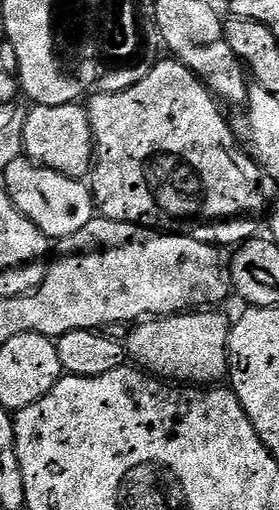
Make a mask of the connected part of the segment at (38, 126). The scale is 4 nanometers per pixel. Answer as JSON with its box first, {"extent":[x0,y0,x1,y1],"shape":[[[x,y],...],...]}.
{"extent":[23,102,94,180],"shape":[[[80,102],[66,106],[37,104],[29,107],[24,126],[23,155],[43,168],[84,180],[94,167],[94,141],[87,107]]]}

